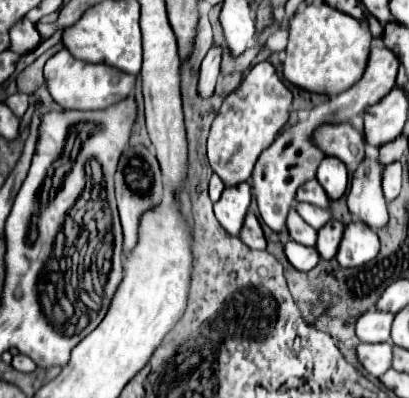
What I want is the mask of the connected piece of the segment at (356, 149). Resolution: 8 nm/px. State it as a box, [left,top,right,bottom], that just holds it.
[313,123,365,165]

